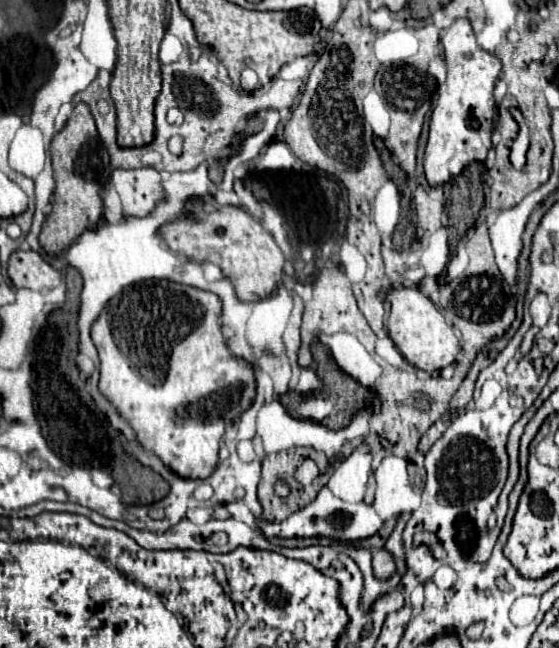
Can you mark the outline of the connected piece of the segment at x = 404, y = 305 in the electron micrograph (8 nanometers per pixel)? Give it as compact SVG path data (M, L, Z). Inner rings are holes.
M393 288L387 294L387 300L391 302L391 314L387 322L389 336L393 338L395 346L409 364L433 374L457 360L461 350L459 338L455 336L453 328L447 324L445 316L427 296L423 296L417 288L403 288L403 290Z

